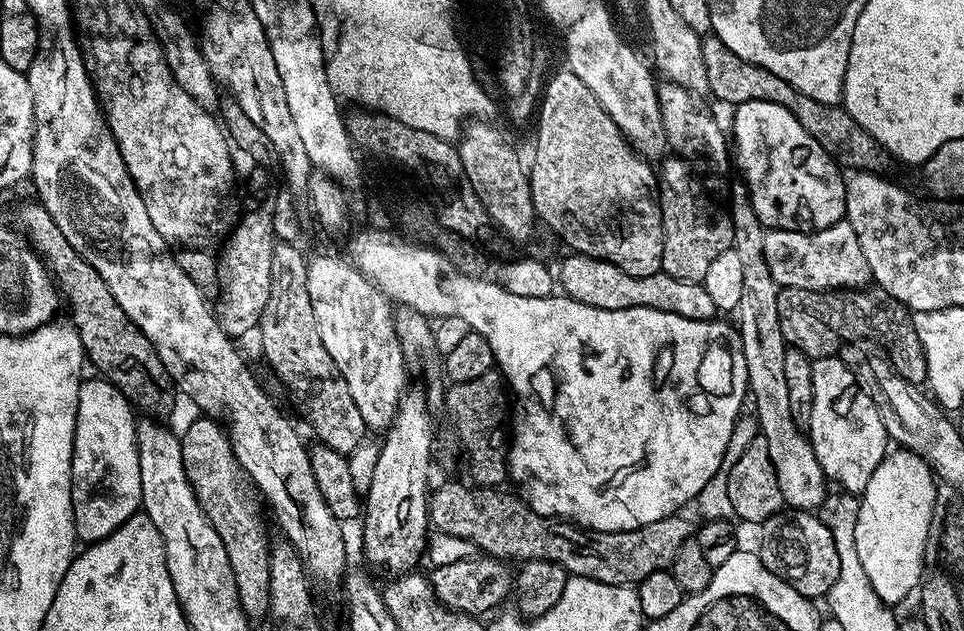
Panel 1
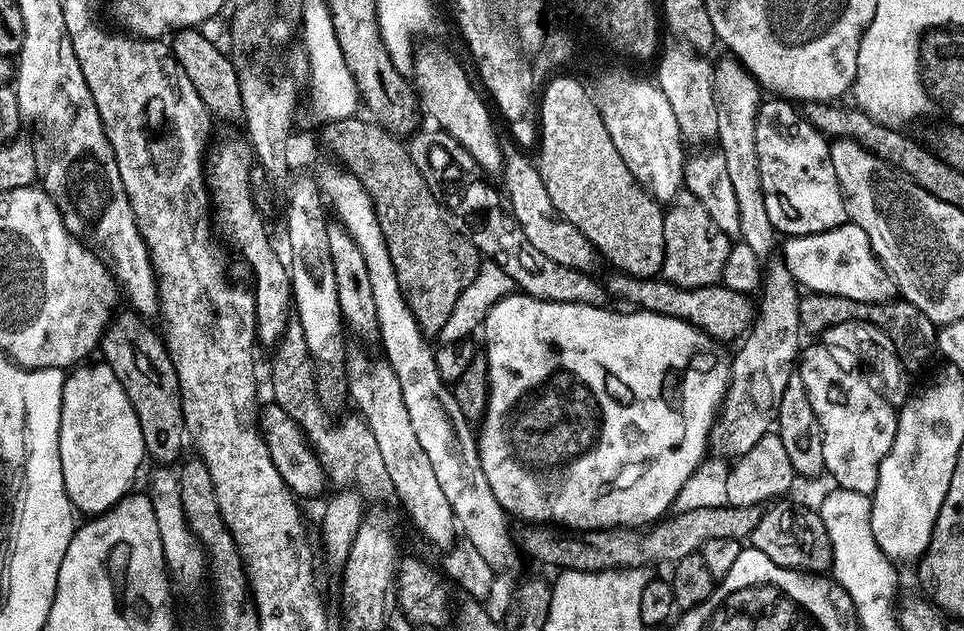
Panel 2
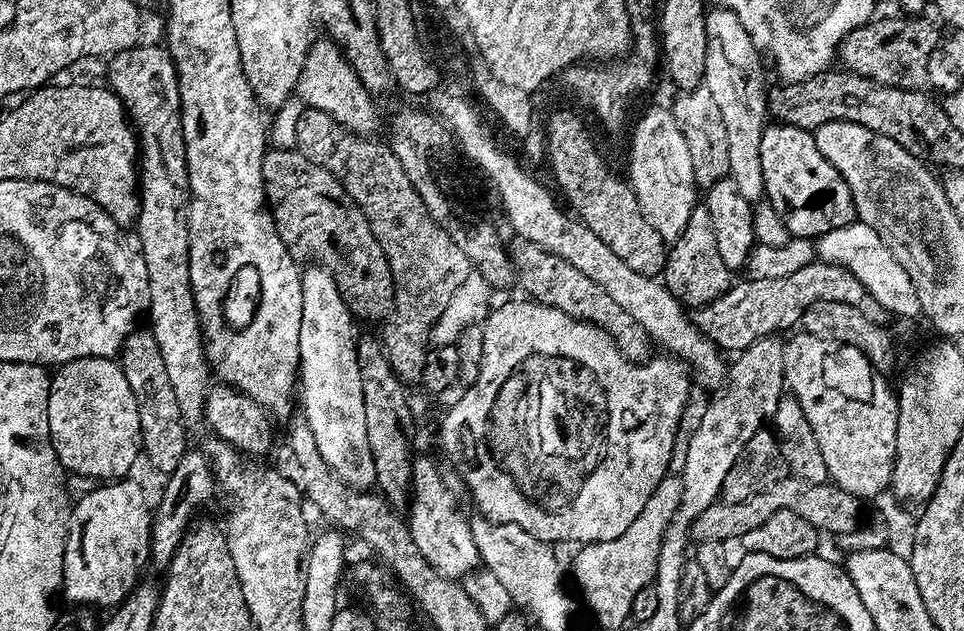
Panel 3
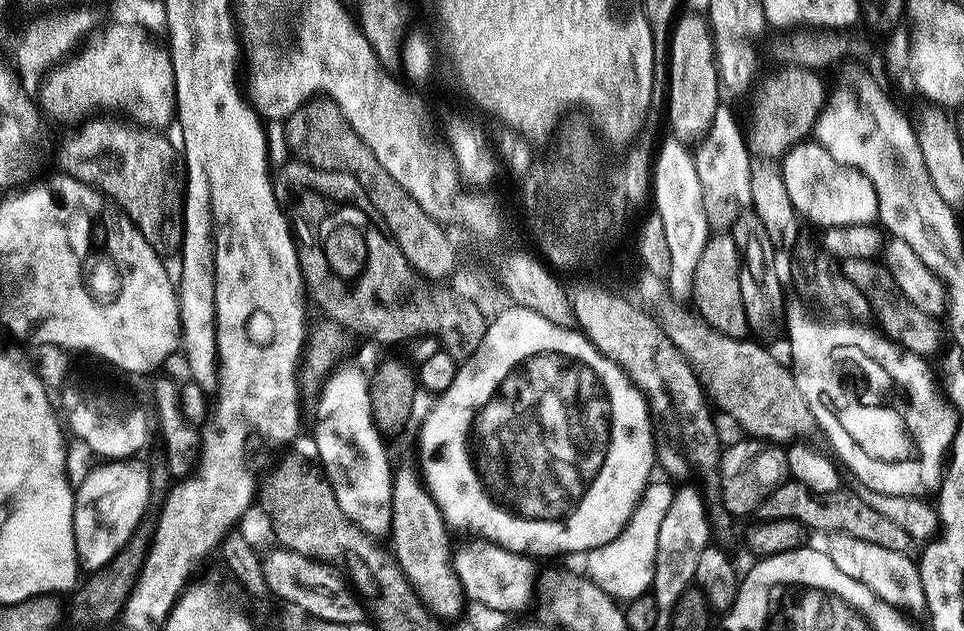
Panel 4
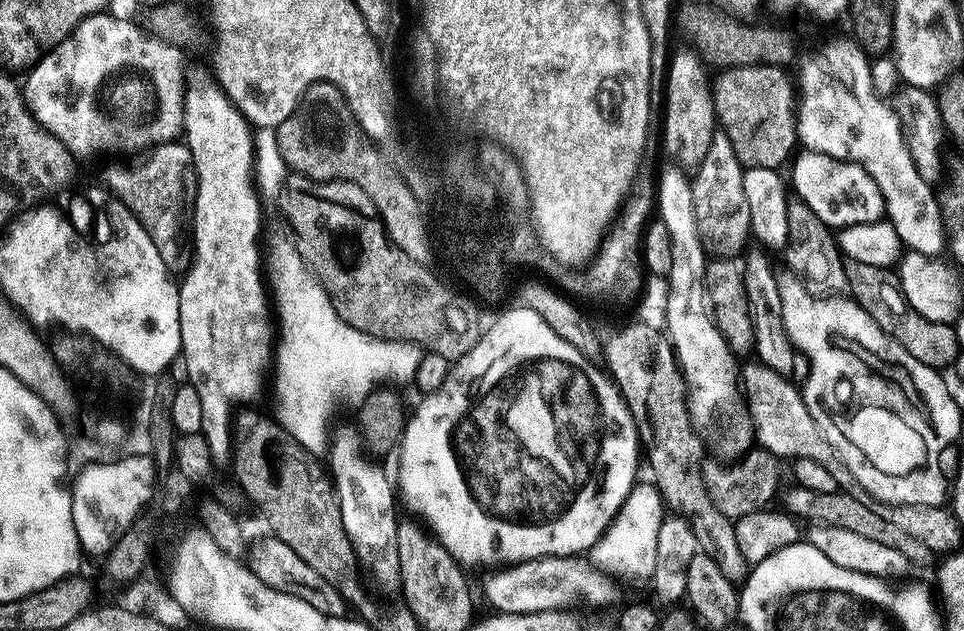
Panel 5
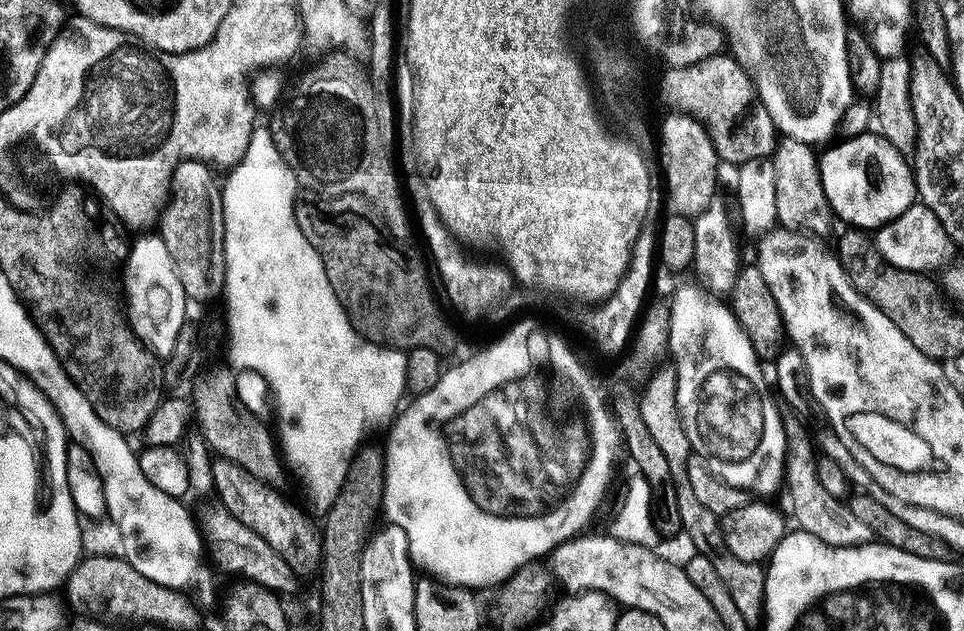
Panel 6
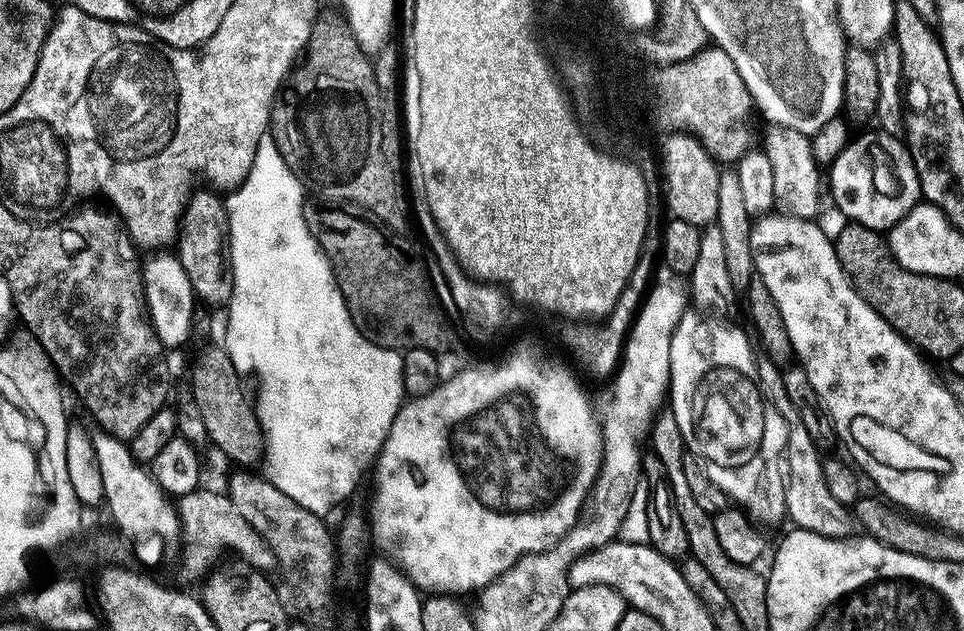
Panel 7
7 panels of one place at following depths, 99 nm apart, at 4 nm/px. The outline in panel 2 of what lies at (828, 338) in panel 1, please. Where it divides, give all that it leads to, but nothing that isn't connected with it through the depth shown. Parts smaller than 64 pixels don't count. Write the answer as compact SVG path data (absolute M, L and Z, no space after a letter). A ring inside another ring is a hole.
M804 294L800 298L800 328L803 331L823 334L828 327L834 326L841 320L858 320L873 324L885 332L886 338L893 343L893 348L900 357L900 363L905 369L920 368L932 352L938 348L938 328L932 323L918 306L903 298L891 298L884 303L867 304L862 301L850 301L844 297Z

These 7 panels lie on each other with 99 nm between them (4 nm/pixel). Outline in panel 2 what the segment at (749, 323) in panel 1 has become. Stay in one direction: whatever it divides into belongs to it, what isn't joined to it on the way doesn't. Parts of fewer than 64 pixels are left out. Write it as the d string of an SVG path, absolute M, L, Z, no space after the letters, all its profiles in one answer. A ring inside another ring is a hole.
M732 56L725 57L713 67L712 85L718 117L716 144L718 151L724 156L736 195L740 220L739 239L749 246L756 259L764 262L773 255L776 231L766 211L765 196L761 194L757 164L756 116L762 103L762 90L740 61Z

